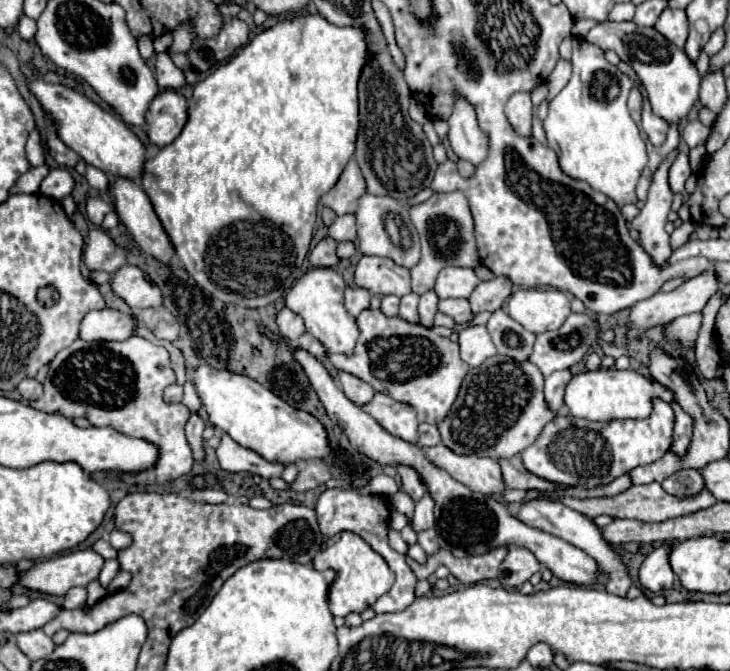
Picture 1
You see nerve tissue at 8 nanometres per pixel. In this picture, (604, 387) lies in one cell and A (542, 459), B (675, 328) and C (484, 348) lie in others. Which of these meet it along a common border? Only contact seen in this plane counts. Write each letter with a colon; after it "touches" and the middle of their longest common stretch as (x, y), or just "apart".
A: touches (621, 418)
B: apart
C: apart

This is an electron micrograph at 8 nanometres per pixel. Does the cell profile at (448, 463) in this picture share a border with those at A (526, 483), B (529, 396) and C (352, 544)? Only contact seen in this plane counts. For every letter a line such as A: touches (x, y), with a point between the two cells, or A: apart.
A: touches (501, 473)
B: touches (465, 454)
C: apart

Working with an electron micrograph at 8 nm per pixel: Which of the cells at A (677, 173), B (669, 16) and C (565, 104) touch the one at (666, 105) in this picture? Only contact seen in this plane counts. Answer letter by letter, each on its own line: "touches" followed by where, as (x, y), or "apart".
A: apart
B: touches (667, 38)
C: touches (594, 43)

